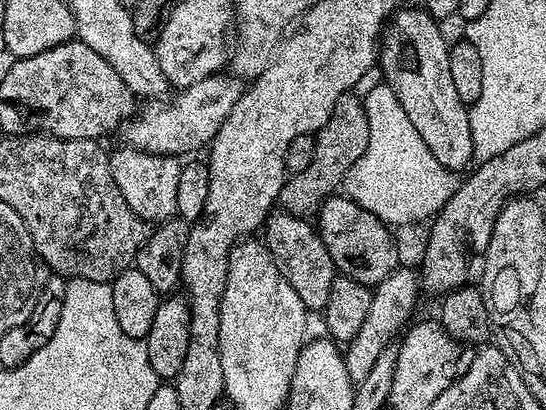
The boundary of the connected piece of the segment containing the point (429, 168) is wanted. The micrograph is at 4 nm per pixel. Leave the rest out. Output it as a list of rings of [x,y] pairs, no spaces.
[[[388,84],[372,89],[363,101],[371,136],[367,152],[347,172],[344,193],[390,228],[409,226],[420,218],[432,219],[457,191],[458,175],[435,160]]]

